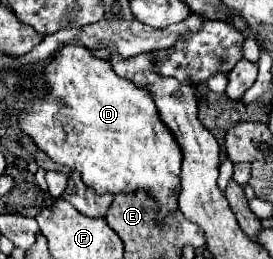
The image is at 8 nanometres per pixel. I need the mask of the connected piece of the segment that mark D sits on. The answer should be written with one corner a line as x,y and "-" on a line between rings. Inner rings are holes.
65,44
51,64
45,68
45,80
49,84
47,94
33,102
33,106
19,116
21,130
33,138
33,142
57,164
69,166
83,176
83,182
97,194
137,194
143,190
157,204
155,220
161,224
163,218
175,214
177,194
181,190
179,174
183,152
171,130
159,118
155,110
155,98
143,86
127,82
111,70
111,62
95,58
81,44

